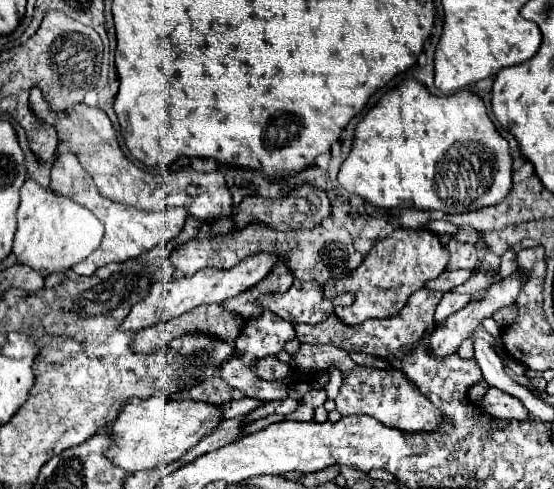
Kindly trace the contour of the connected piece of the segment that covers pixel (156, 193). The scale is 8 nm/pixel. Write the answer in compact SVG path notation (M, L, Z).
M39 88L31 90L29 106L37 118L41 118L43 122L51 124L57 130L57 136L63 148L73 152L79 158L85 172L93 178L97 192L103 194L105 198L111 198L113 202L121 202L121 204L127 204L127 206L133 206L145 212L163 212L165 208L183 206L197 220L213 220L221 216L231 216L233 212L231 192L221 178L219 182L207 188L199 188L195 186L195 182L191 182L191 176L193 176L191 168L183 168L181 172L173 172L173 170L151 172L151 170L137 168L119 148L117 132L109 116L101 108L89 108L87 104L75 104L75 106L69 106L69 110L65 112L53 112L49 104L45 102Z

